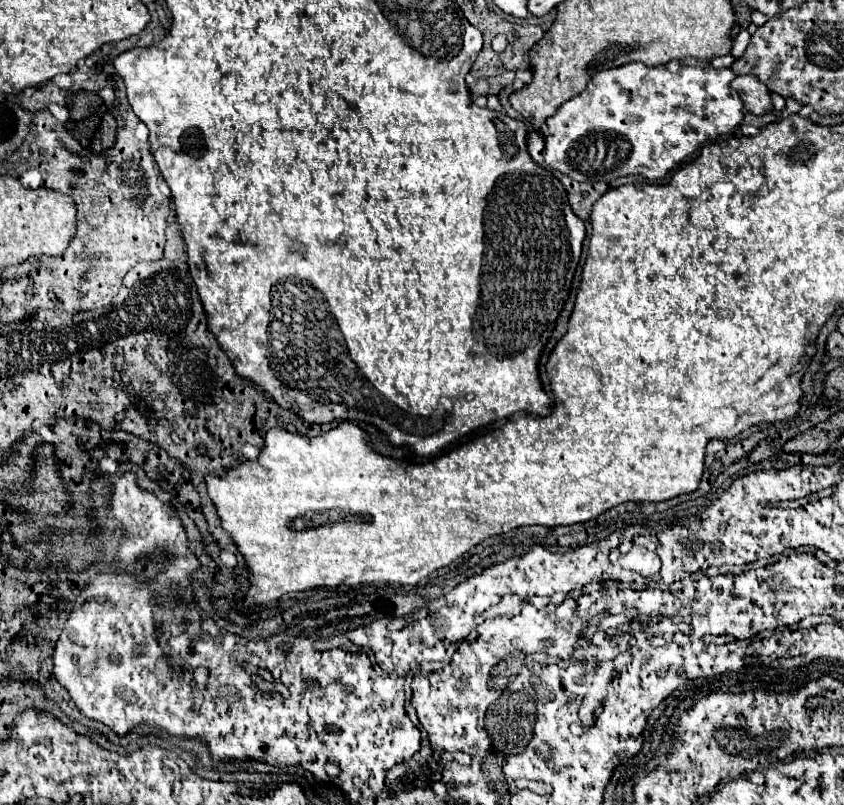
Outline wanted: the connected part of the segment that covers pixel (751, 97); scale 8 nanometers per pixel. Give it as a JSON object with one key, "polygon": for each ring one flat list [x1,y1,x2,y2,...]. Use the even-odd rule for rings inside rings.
{"polygon":[[738,76,734,80,734,88,738,88,738,94,742,96,748,112,752,112,756,116,762,116,762,114,766,114,766,112,770,112,774,108,768,88,758,78]]}

